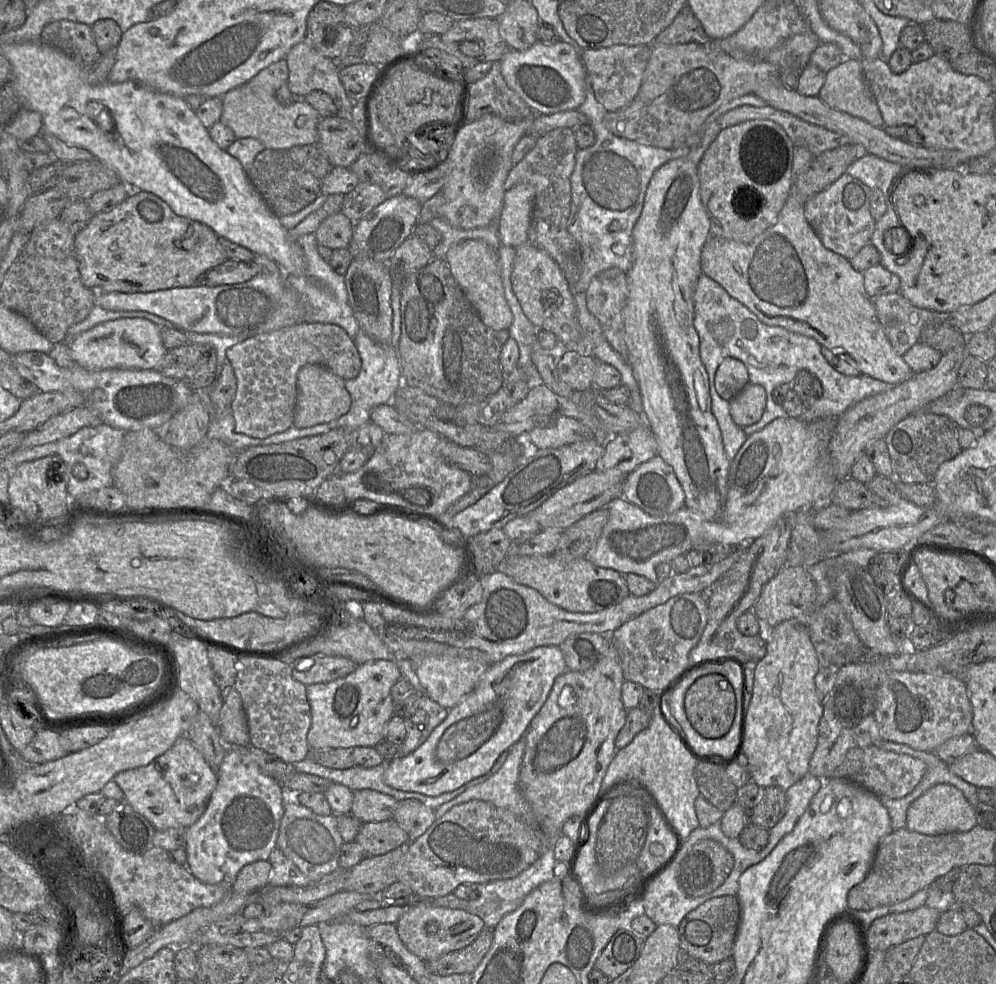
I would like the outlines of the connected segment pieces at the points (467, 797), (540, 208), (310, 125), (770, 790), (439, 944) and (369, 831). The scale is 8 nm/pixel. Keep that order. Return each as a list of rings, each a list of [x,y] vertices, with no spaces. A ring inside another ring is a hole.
[[[523,737],[509,749],[508,756],[505,762],[495,774],[493,774],[490,778],[488,778],[483,783],[480,783],[478,785],[475,785],[465,790],[457,797],[440,805],[437,809],[435,809],[435,816],[436,816],[435,818],[436,819],[440,818],[448,810],[450,810],[452,807],[458,804],[462,804],[471,800],[483,800],[490,802],[499,808],[505,809],[513,813],[521,821],[527,824],[530,828],[534,829],[536,832],[537,830],[542,830],[546,835],[546,837],[549,839],[549,841],[551,841],[551,843],[555,843],[557,838],[563,835],[561,832],[562,824],[556,824],[556,822],[550,819],[547,815],[535,814],[531,805],[529,804],[529,802],[524,797],[521,791],[519,775],[520,775],[520,767],[522,764],[522,759],[524,756],[524,751],[525,751],[525,742]]]
[[[573,129],[552,130],[537,139],[532,150],[512,167],[505,181],[505,190],[518,183],[533,186],[535,200],[527,242],[545,251],[554,260],[570,288],[577,283],[582,265],[580,246],[568,231],[571,202],[570,176],[575,166],[577,150]]]
[[[247,83],[233,88],[221,99],[220,121],[233,131],[236,139],[254,138],[265,148],[287,151],[294,146],[318,144],[318,124],[321,117],[305,99],[297,99],[288,105],[282,105],[275,94],[256,93]]]
[[[775,786],[763,788],[760,800],[753,809],[752,824],[770,830],[784,816],[786,806],[785,790]]]
[[[423,899],[412,905],[395,926],[407,949],[424,962],[465,948],[486,928],[484,921],[476,915],[460,909],[433,906],[430,900]]]
[[[390,819],[363,823],[354,841],[362,846],[366,856],[379,856],[410,842],[410,839],[407,832]]]

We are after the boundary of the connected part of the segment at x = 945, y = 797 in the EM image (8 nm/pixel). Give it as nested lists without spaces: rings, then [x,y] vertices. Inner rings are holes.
[[[937,784],[915,800],[908,808],[907,829],[925,835],[967,832],[977,825],[975,808],[963,792],[950,784]]]

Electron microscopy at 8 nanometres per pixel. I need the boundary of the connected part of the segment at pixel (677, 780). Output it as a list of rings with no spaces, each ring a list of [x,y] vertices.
[[[653,713],[647,728],[640,731],[625,748],[617,750],[601,783],[600,793],[611,785],[637,780],[653,796],[665,821],[683,839],[699,827],[695,801],[700,795],[695,779],[698,758],[680,734],[661,713]]]

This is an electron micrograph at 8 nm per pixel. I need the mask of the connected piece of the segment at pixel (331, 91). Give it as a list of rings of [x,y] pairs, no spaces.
[[[306,39],[294,45],[285,57],[288,66],[287,85],[289,91],[297,98],[304,98],[314,90],[327,93],[334,101],[340,117],[351,120],[353,102],[347,96],[339,77],[339,66],[336,61],[320,54]]]

